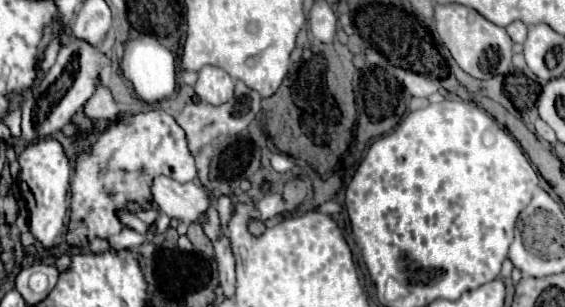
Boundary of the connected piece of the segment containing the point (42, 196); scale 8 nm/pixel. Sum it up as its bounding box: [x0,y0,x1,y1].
[17,142,71,250]

